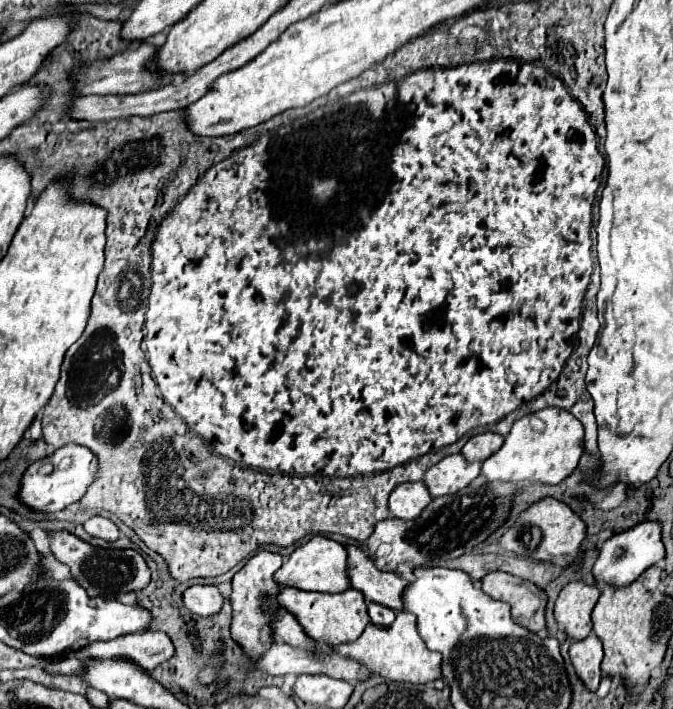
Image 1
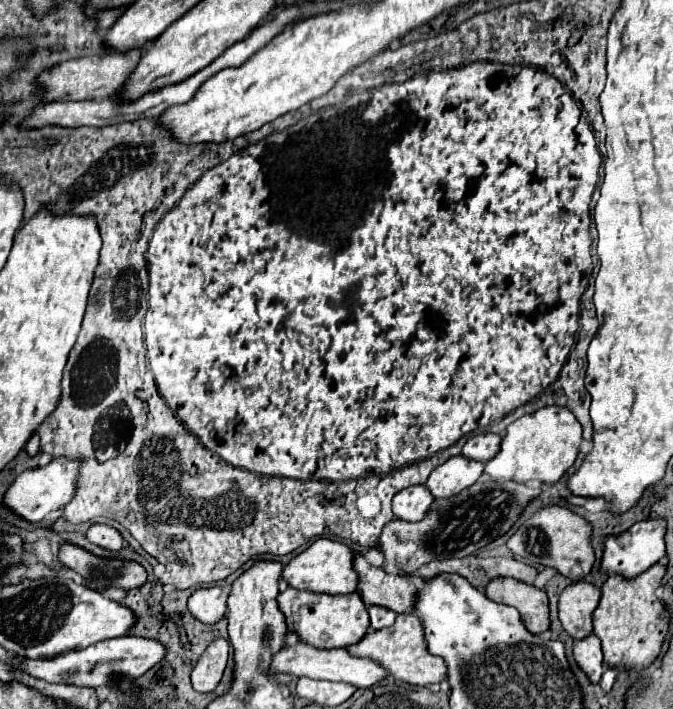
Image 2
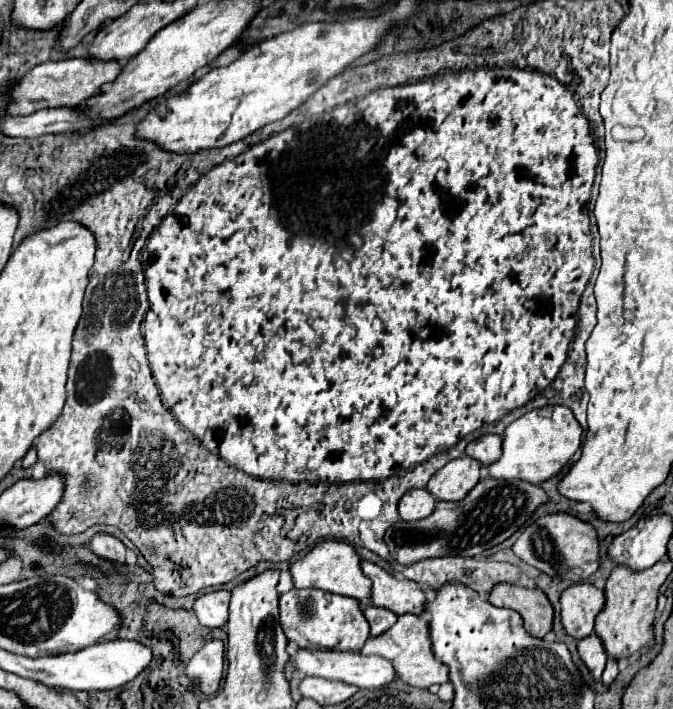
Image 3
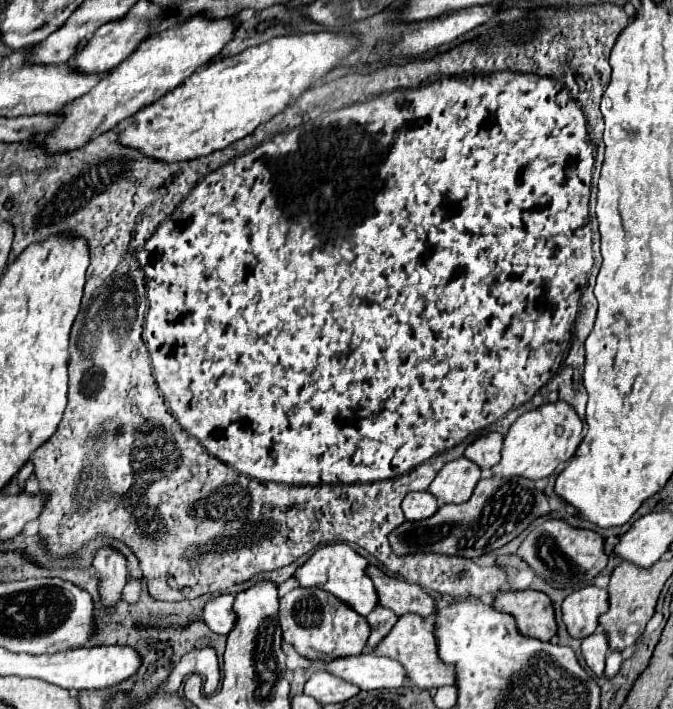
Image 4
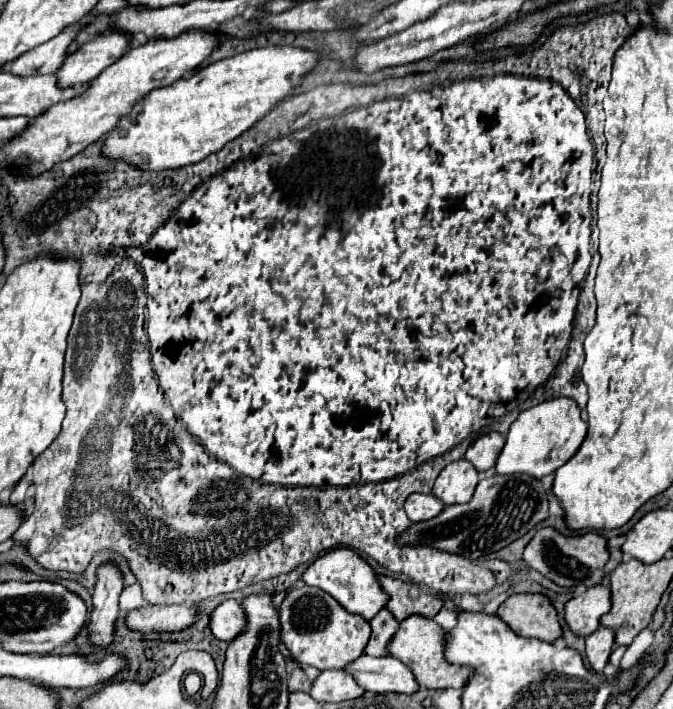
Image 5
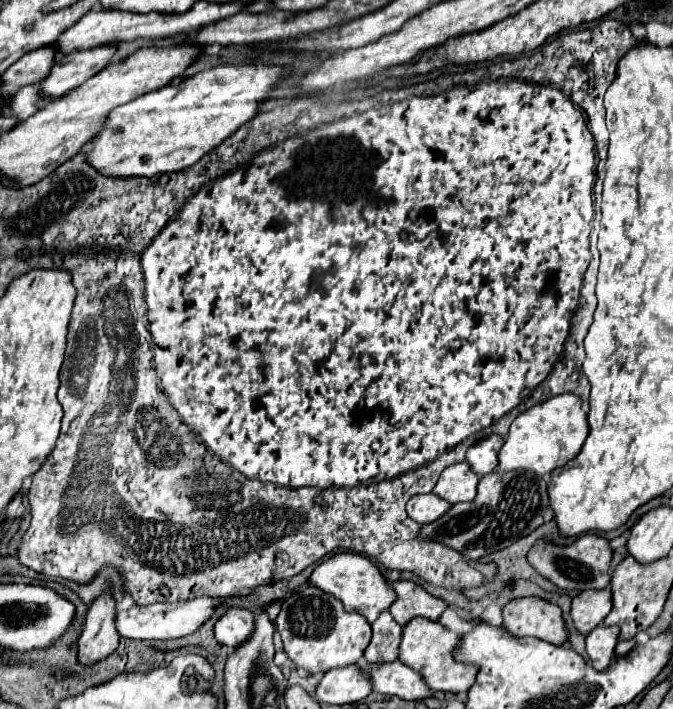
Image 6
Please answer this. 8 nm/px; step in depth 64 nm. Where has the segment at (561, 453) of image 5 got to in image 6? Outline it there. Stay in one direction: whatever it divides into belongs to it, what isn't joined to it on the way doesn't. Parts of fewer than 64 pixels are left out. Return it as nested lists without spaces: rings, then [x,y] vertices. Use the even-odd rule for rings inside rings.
[[[560,394],[542,404],[522,412],[510,426],[510,434],[500,450],[500,472],[510,470],[532,470],[544,476],[568,460],[572,460],[588,436],[588,418],[582,410],[582,398],[576,394]]]

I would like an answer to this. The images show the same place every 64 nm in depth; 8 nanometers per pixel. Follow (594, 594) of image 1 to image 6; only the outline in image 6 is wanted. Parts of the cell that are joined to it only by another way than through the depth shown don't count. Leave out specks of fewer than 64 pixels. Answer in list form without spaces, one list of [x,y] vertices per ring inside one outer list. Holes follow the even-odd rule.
[[[610,588],[604,590],[586,590],[572,598],[572,610],[570,616],[574,620],[574,626],[580,634],[592,632],[602,620],[608,616],[612,608],[612,594]]]

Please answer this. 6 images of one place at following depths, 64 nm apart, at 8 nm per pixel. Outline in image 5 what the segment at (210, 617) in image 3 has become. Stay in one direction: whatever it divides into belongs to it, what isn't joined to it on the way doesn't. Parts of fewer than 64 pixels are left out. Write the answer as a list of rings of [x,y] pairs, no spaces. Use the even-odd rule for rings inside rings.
[[[226,600],[210,618],[210,630],[218,640],[232,642],[246,630],[246,614],[236,600]]]

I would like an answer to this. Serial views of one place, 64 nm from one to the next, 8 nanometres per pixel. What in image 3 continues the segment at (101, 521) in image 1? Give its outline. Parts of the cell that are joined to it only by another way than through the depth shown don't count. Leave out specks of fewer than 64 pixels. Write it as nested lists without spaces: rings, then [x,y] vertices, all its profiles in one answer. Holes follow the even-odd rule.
[[[94,534],[90,544],[92,544],[92,552],[98,558],[108,560],[112,564],[124,564],[126,562],[126,548],[118,538],[114,538],[110,534]]]

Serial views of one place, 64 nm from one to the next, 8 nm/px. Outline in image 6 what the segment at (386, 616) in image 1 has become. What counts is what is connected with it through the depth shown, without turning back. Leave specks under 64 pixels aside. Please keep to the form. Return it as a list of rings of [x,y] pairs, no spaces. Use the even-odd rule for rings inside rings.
[[[382,612],[372,624],[372,642],[364,652],[364,658],[370,664],[386,664],[398,660],[398,646],[402,638],[402,626],[394,622],[390,612]]]

